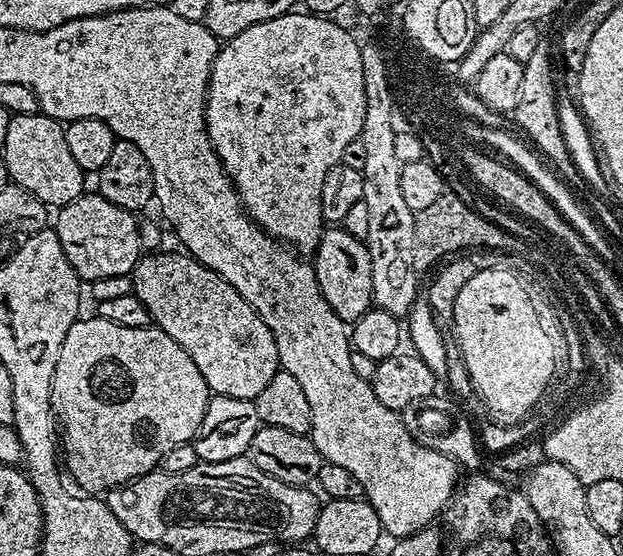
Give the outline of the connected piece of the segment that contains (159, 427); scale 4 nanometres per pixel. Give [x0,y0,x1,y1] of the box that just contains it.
[51,317,212,497]

